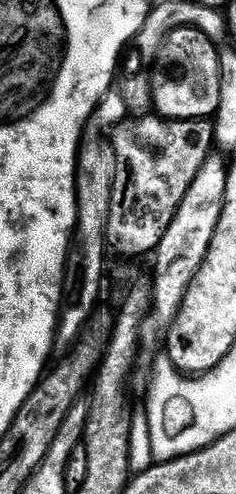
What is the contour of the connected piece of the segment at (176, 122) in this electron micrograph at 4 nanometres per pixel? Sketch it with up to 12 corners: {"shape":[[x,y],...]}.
{"shape":[[205,119],[136,123],[143,139],[165,147],[157,171],[173,177],[173,195],[143,195],[143,215],[173,219],[203,169],[199,125]]}

